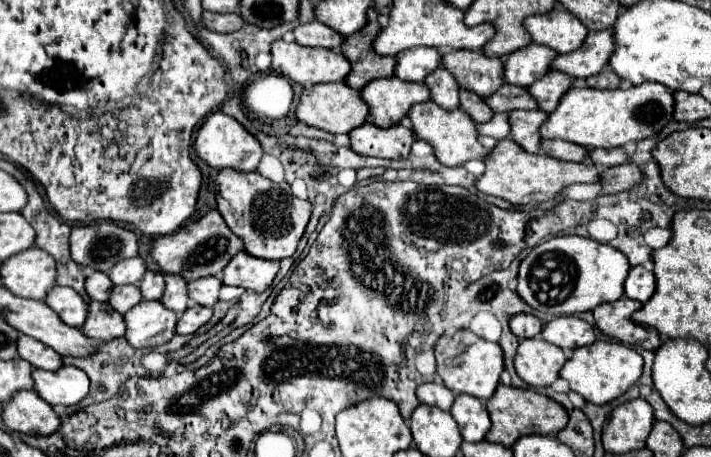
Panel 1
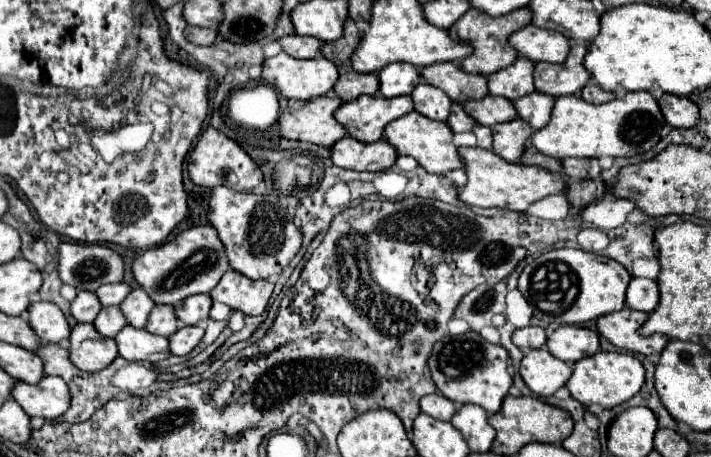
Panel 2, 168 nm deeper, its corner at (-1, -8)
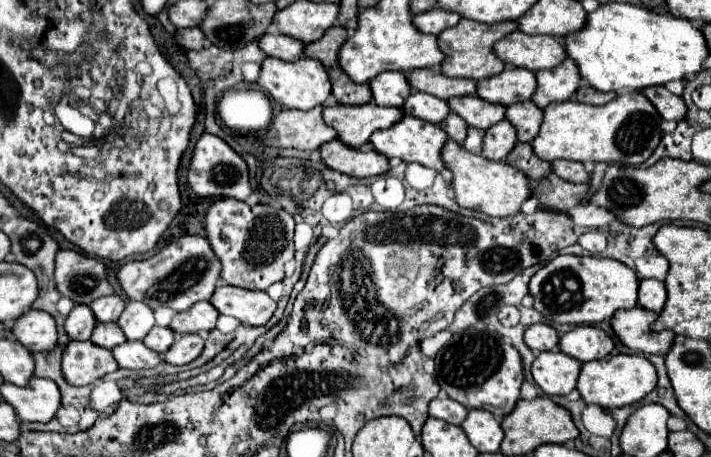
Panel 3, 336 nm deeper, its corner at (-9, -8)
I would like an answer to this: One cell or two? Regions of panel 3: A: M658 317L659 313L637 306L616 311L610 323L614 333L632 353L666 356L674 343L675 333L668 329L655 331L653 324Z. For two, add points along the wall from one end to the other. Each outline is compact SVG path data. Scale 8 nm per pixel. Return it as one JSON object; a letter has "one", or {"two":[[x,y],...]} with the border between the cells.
{"A":"one"}

